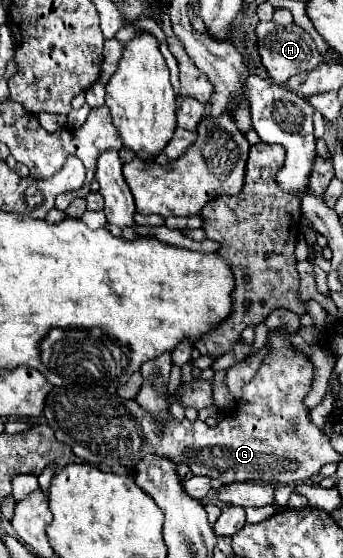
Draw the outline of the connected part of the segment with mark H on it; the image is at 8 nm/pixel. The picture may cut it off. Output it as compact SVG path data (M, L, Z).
M259 22L255 28L255 34L257 34L257 50L261 56L261 62L275 84L285 84L291 76L299 72L309 72L321 64L321 54L313 38L297 24L281 26L275 22Z

